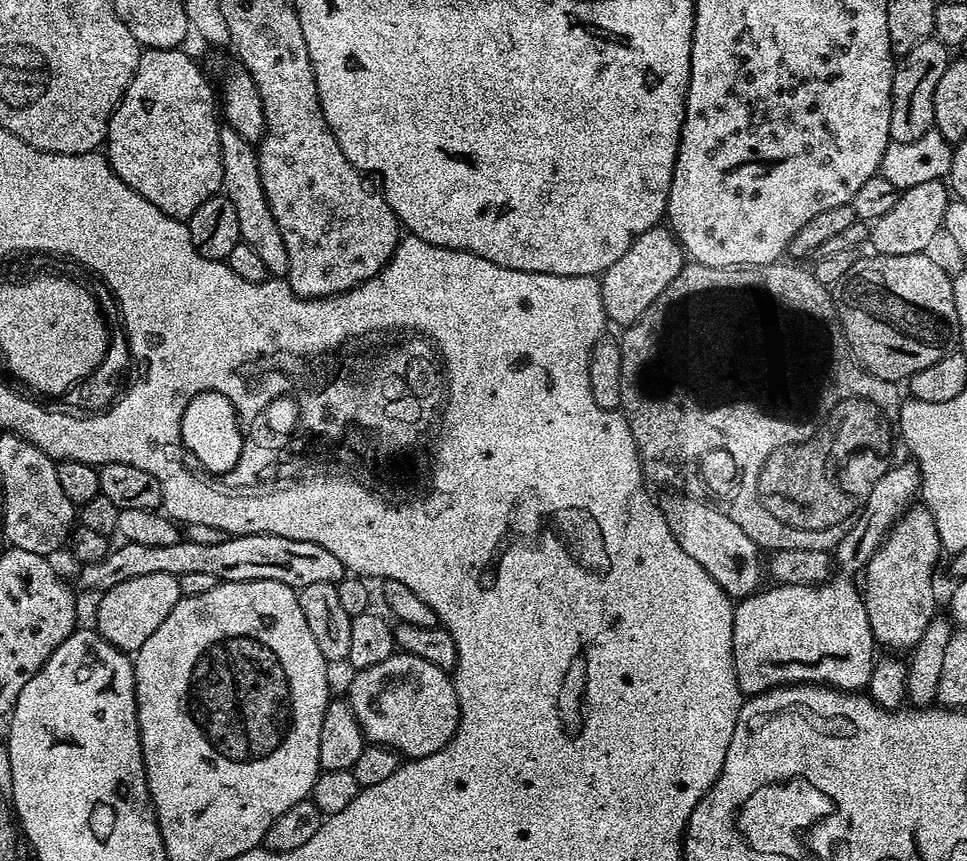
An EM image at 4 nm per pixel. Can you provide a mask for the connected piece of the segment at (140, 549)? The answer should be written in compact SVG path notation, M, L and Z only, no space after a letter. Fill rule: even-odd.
M250 534L249 536L229 536L226 542L213 542L210 546L190 542L187 538L178 539L170 546L142 546L127 542L118 543L116 549L105 552L104 556L92 563L85 563L80 569L80 584L89 588L93 594L99 594L118 586L118 582L126 582L130 578L139 578L142 574L182 574L205 573L210 574L217 582L229 580L242 582L243 580L269 580L282 582L286 586L297 590L310 586L313 582L335 584L344 579L346 569L330 550L317 546L314 542L298 542L298 538L286 538L278 534Z

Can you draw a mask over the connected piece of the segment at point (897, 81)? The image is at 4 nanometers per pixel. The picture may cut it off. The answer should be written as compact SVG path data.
M929 38L918 42L914 50L899 57L894 70L892 83L892 105L890 106L890 138L892 142L914 142L922 138L922 134L933 131L934 118L934 90L942 74L946 71L950 59L950 50L941 40Z

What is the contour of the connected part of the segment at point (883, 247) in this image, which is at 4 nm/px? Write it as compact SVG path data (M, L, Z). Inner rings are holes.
M944 180L922 182L901 191L894 210L876 220L869 231L871 249L881 256L925 252L943 229L945 212L950 203L950 190Z

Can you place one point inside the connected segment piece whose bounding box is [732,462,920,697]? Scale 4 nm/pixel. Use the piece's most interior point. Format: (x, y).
(815, 633)

